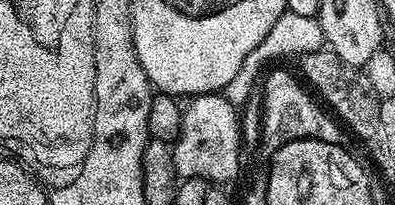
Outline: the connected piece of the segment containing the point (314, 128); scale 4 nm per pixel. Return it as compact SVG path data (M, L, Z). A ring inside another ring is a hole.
M275 70L268 78L266 75L262 79L264 155L270 156L285 144L302 138L312 138L322 142L342 143L344 141L344 127L316 101L312 91L295 74L294 76L287 70Z

